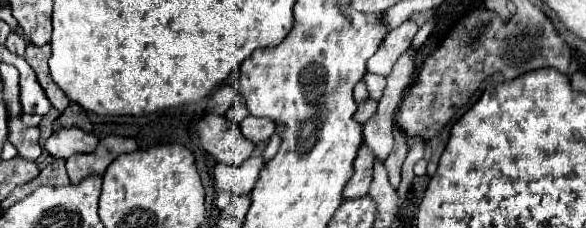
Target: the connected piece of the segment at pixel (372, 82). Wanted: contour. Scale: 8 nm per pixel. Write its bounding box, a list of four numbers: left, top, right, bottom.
[364,72,386,100]

